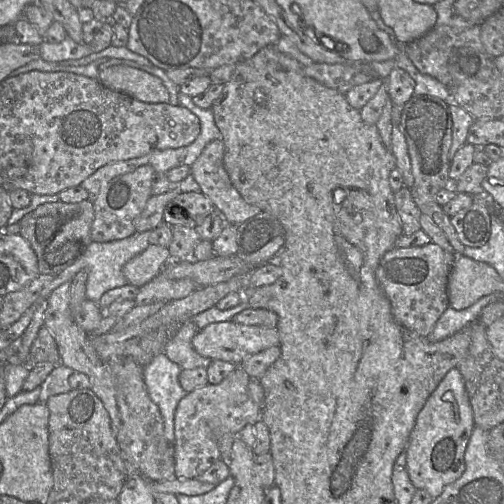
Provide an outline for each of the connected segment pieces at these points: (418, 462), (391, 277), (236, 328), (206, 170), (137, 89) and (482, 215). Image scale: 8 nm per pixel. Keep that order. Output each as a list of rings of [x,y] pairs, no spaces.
[[[457,367],[451,368],[418,413],[404,451],[407,472],[416,489],[425,490],[433,498],[436,498],[443,492],[446,485],[451,484],[461,476],[465,469],[465,449],[474,426],[473,411],[463,377]]]
[[[438,244],[394,247],[387,251],[376,269],[376,279],[388,298],[394,319],[403,327],[427,336],[449,306],[447,283],[455,255]]]
[[[233,321],[212,323],[200,329],[192,339],[195,351],[211,360],[222,360],[235,365],[241,364],[249,356],[272,346],[279,346],[276,327],[260,327],[235,323]]]
[[[221,139],[210,142],[190,167],[190,175],[198,183],[201,193],[210,199],[227,223],[238,226],[261,212],[257,206],[248,204],[233,186],[224,167],[224,143]]]
[[[112,65],[99,72],[99,82],[145,103],[169,103],[170,95],[162,80],[126,65]]]
[[[475,197],[474,202],[451,217],[459,240],[466,247],[478,248],[484,246],[491,234],[491,209],[489,198]]]

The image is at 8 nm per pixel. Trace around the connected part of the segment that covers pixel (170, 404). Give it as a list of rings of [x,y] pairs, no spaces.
[[[164,352],[155,356],[144,367],[144,379],[151,400],[159,407],[164,420],[165,436],[175,446],[174,417],[180,400],[186,392],[180,382],[182,368]]]

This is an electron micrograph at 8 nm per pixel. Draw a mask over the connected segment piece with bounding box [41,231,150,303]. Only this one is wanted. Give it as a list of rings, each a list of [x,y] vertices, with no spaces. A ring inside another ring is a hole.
[[[144,231],[142,233],[135,233],[130,237],[111,242],[91,242],[86,252],[79,260],[58,274],[54,280],[42,290],[41,299],[45,300],[55,288],[65,282],[71,282],[79,271],[84,270],[88,274],[86,281],[87,300],[98,303],[105,292],[128,284],[122,269],[130,259],[147,249],[150,245],[149,236],[150,231]]]

